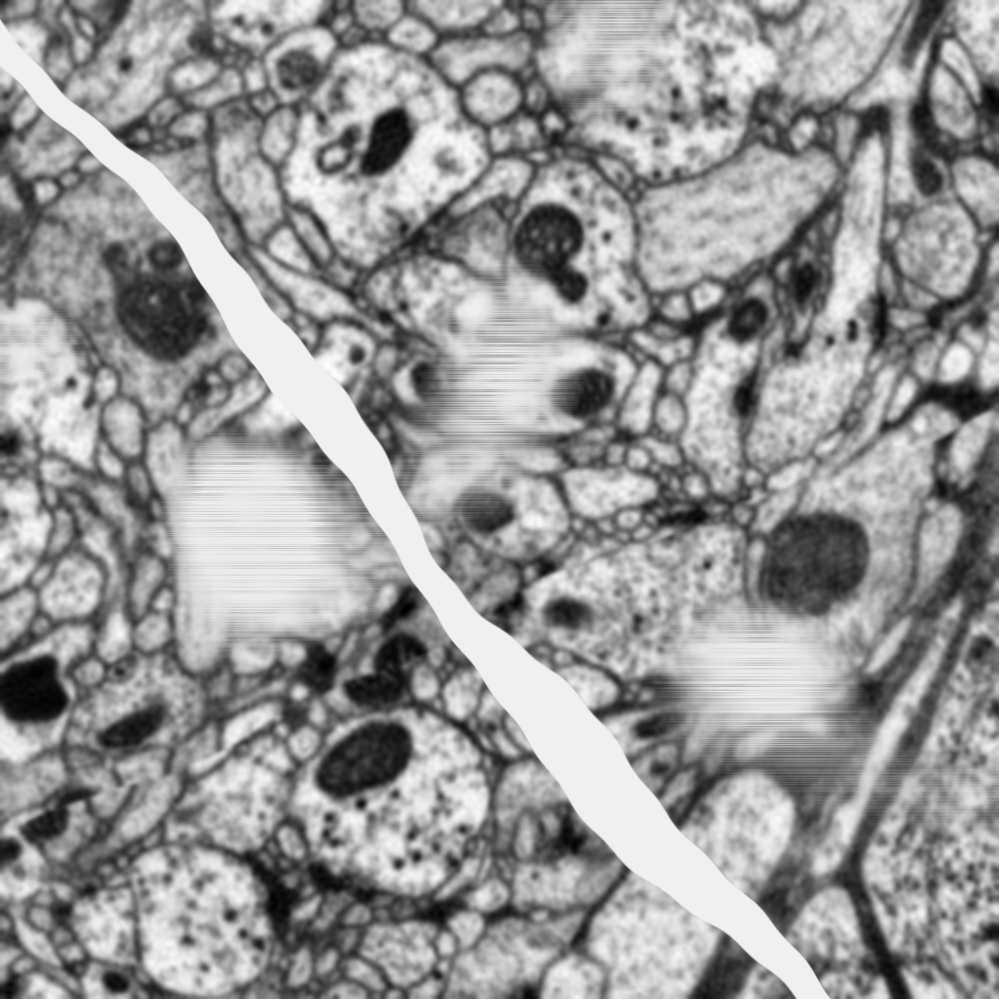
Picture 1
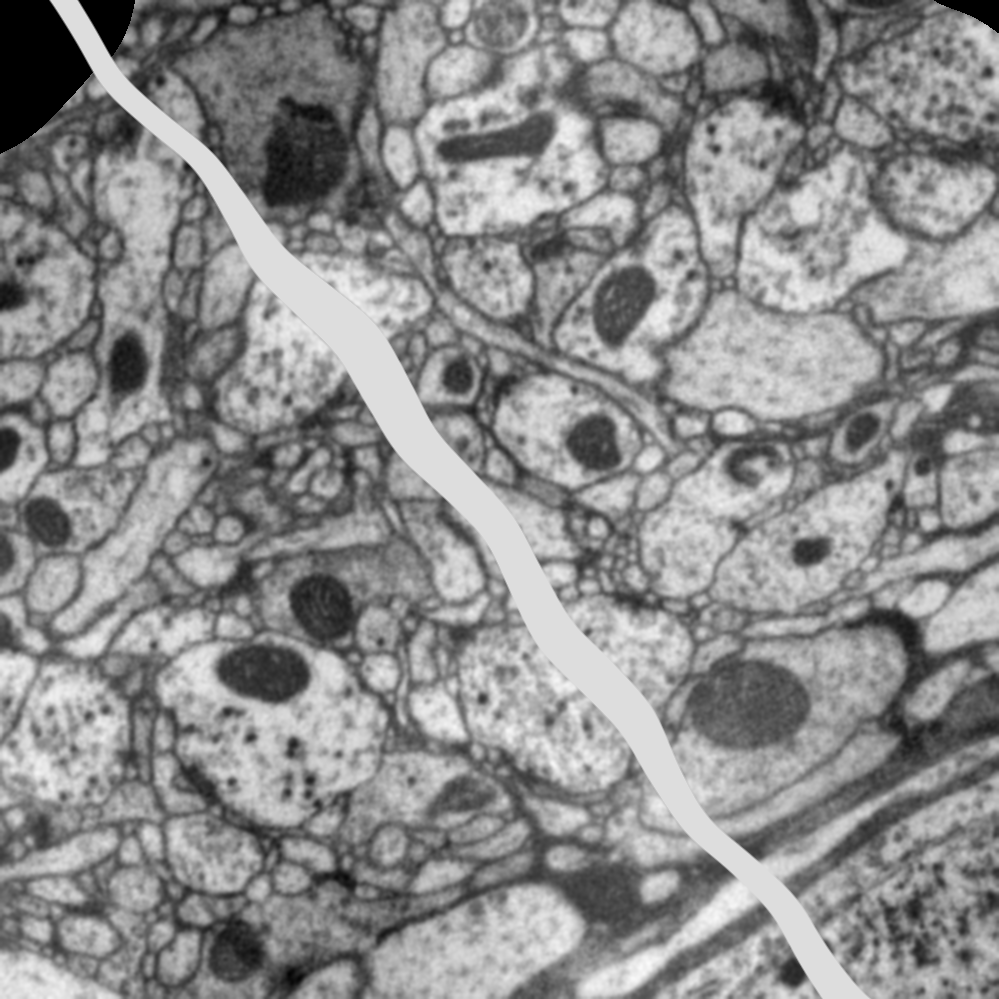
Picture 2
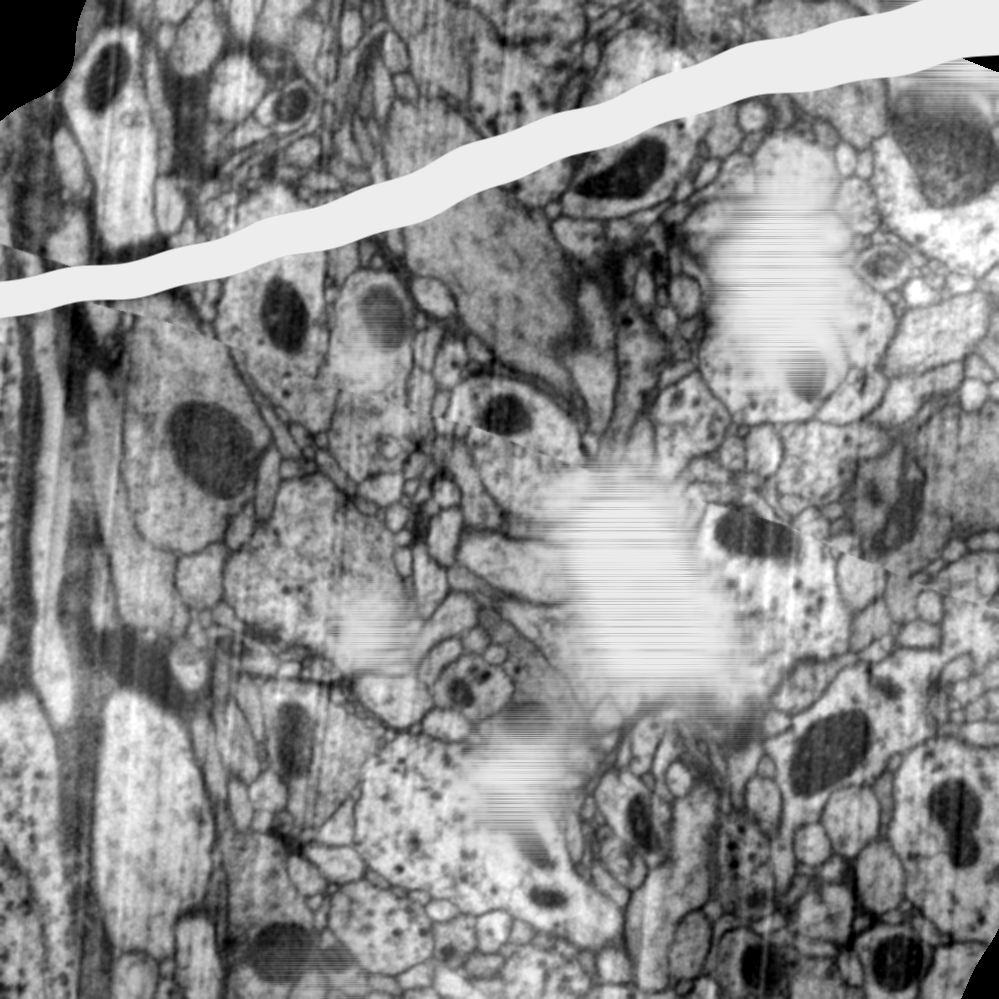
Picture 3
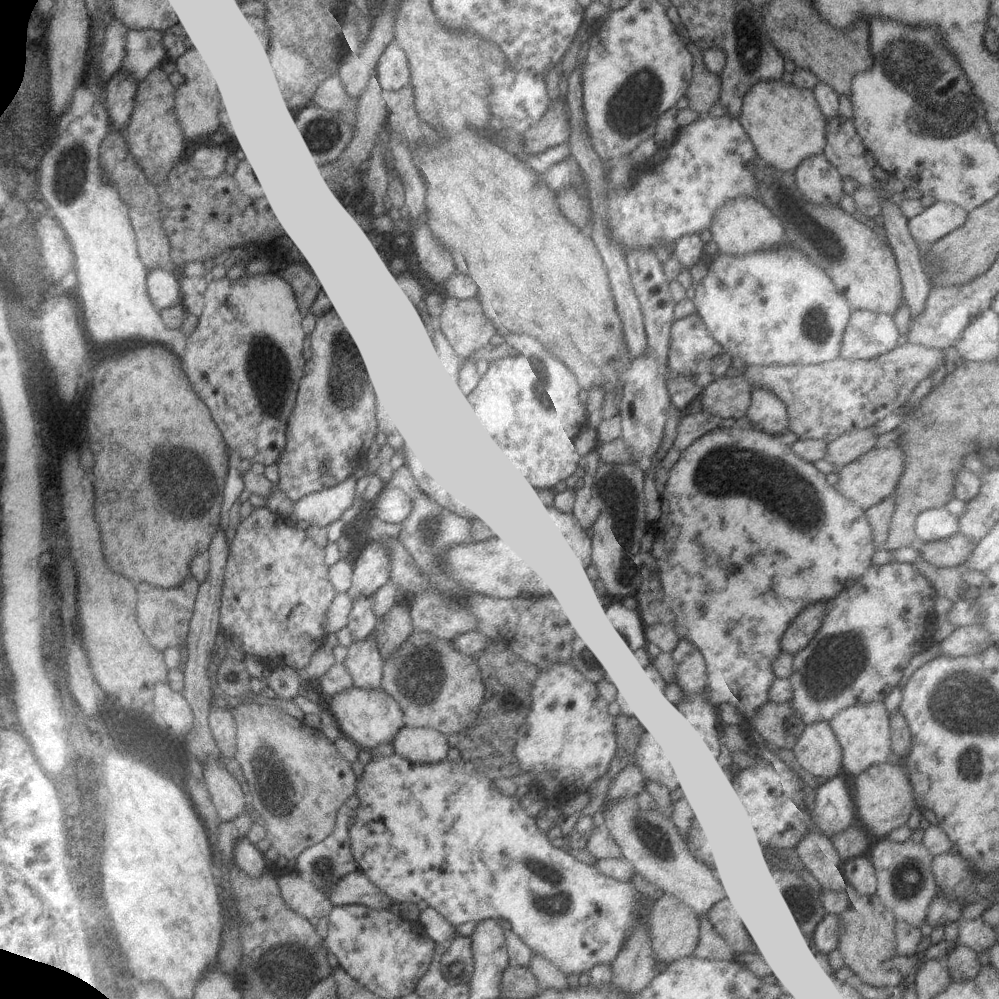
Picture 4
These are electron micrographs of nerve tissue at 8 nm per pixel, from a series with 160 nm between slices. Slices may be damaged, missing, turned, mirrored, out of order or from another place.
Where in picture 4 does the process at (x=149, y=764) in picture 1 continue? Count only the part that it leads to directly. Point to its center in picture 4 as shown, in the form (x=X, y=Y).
(x=673, y=925)

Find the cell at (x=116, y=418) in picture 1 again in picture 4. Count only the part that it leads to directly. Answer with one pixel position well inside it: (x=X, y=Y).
(x=953, y=552)

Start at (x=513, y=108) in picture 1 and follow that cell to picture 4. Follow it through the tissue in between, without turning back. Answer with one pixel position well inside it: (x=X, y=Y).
(x=743, y=226)

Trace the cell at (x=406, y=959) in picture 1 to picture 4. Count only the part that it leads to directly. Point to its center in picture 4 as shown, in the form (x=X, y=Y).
(x=387, y=954)

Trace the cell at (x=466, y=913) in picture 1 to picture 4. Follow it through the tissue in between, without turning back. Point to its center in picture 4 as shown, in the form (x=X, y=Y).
(x=302, y=896)

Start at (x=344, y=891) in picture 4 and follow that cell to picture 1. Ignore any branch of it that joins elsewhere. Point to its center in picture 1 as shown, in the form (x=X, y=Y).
(x=492, y=898)

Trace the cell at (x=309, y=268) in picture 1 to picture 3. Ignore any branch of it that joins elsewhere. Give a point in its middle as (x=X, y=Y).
(x=861, y=392)

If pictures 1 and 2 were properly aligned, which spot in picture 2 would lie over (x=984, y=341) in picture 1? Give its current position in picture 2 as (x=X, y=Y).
(x=972, y=588)

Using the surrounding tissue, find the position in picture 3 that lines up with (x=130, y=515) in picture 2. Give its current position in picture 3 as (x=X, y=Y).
(x=711, y=831)

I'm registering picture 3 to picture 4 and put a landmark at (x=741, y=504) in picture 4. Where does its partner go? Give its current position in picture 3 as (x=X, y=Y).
(x=749, y=567)

